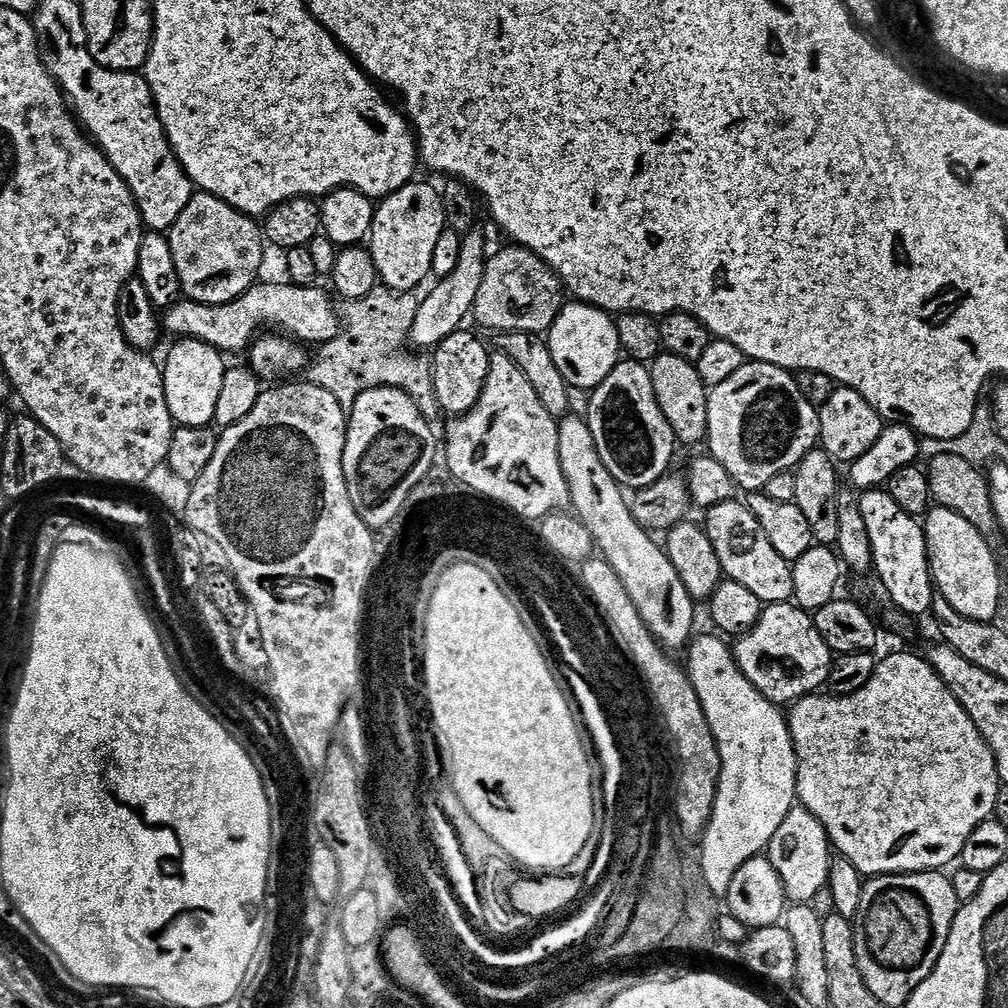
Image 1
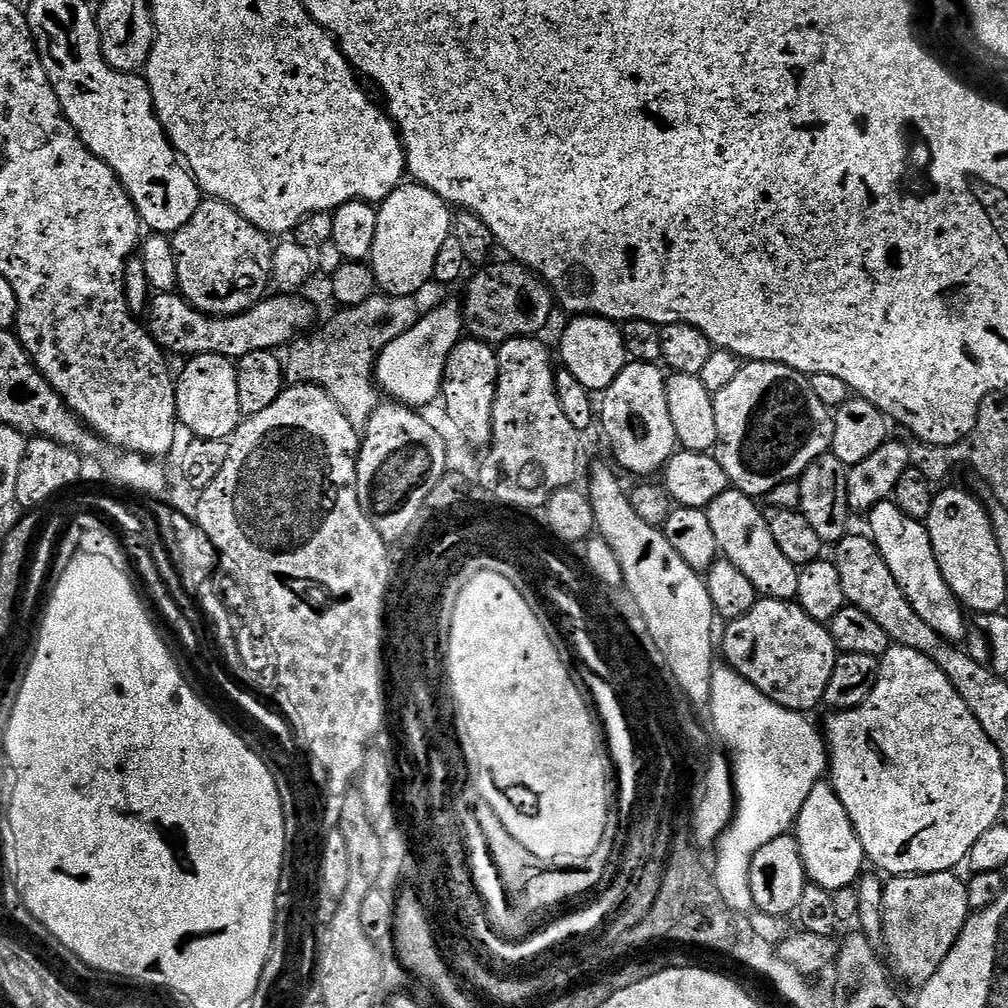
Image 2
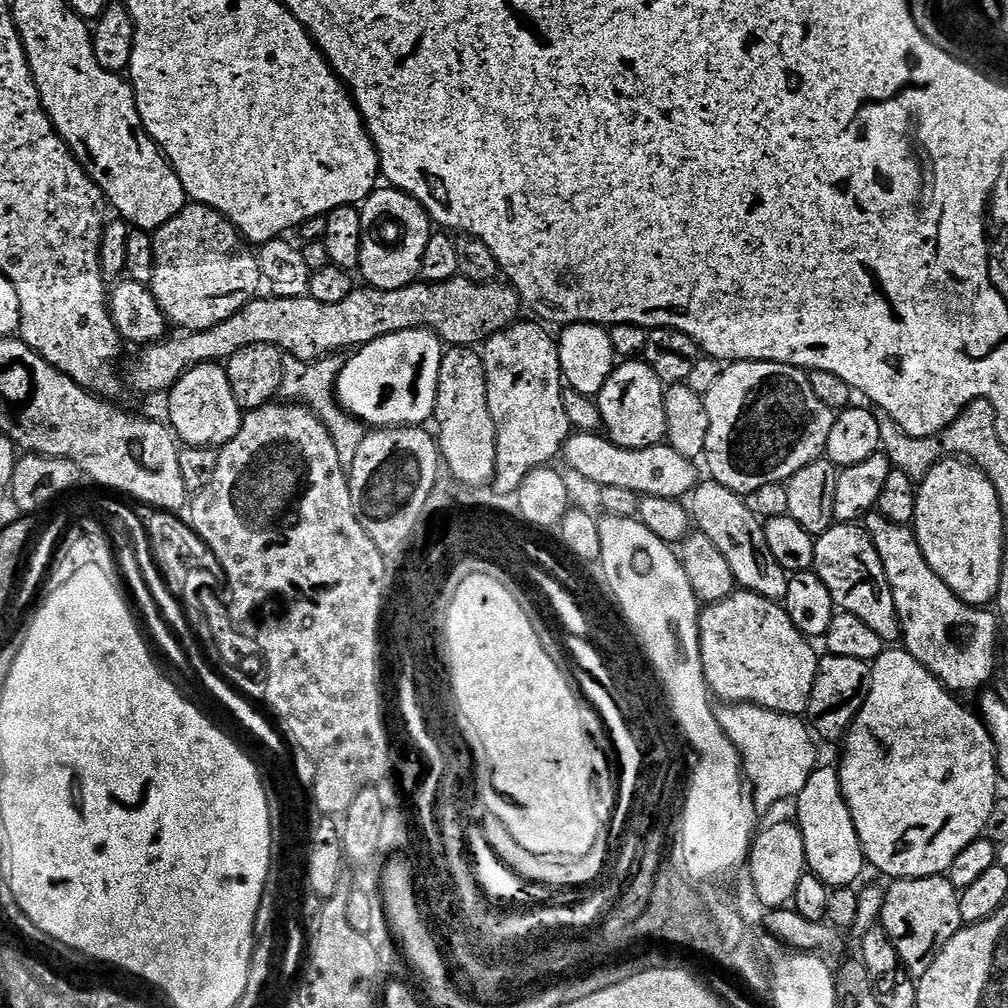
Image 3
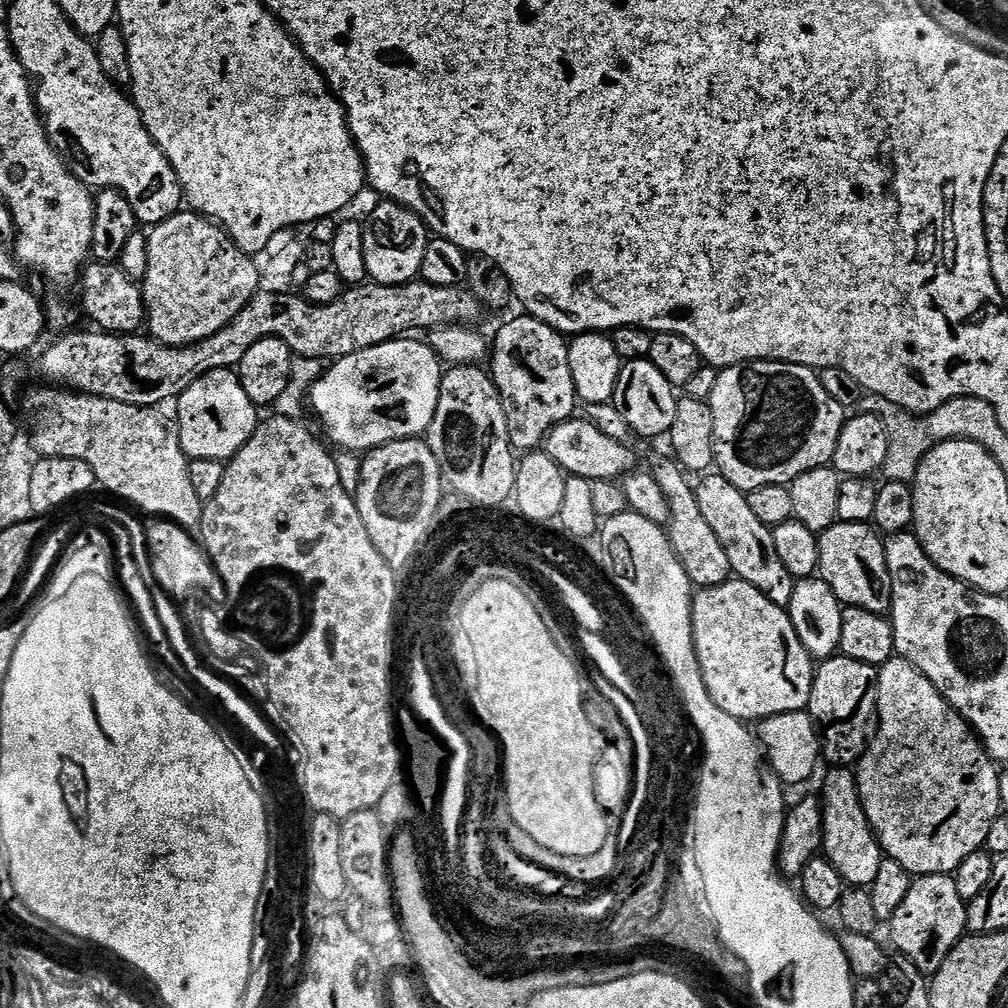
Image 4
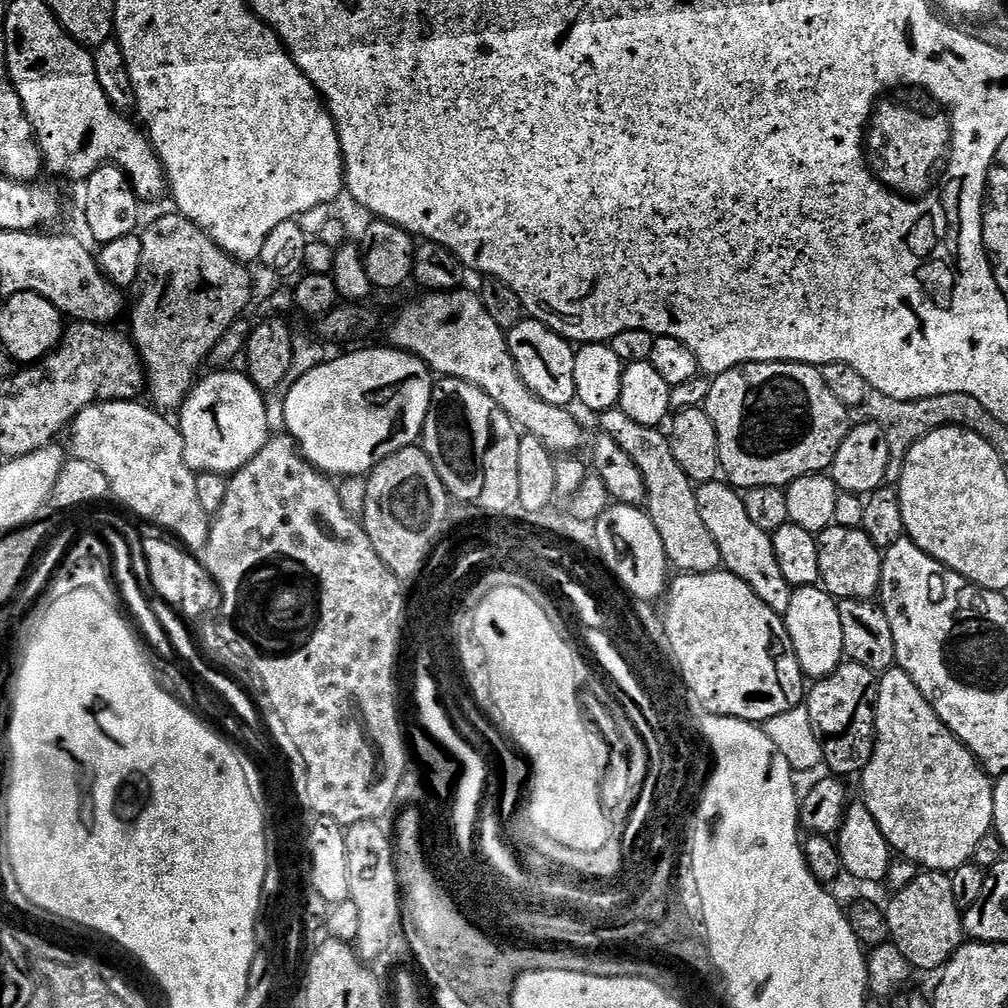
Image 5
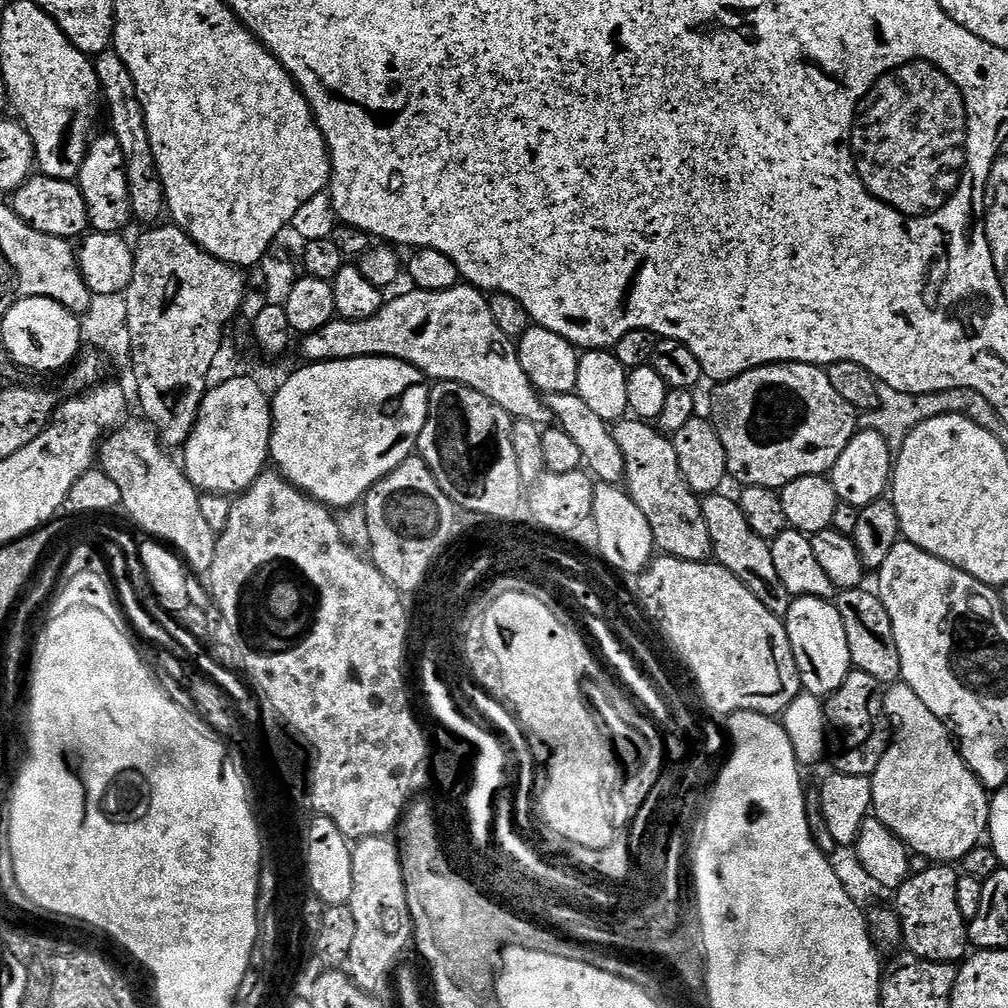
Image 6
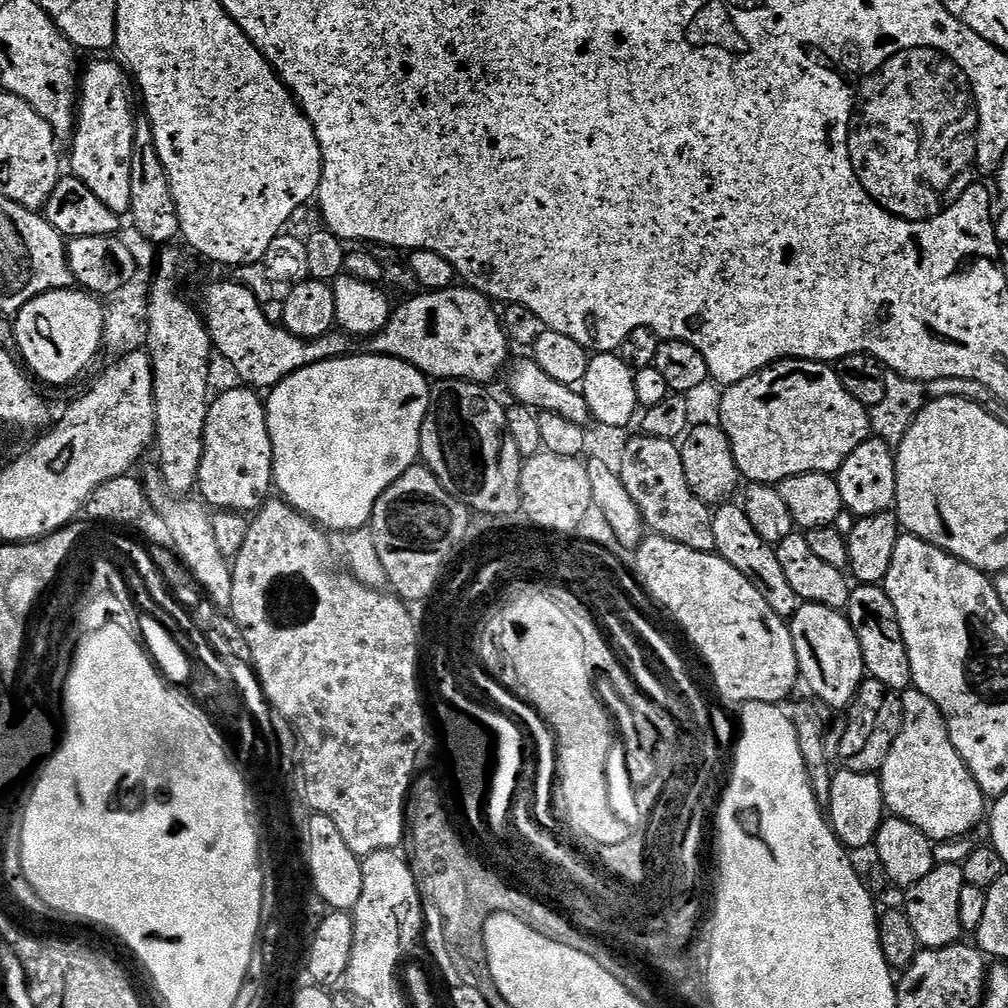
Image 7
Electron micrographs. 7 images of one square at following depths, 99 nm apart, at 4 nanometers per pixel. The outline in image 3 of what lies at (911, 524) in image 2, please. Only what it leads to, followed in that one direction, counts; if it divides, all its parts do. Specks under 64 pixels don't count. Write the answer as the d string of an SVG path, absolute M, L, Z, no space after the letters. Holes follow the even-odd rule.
M873 510L866 516L866 529L893 590L903 632L903 647L914 659L922 662L922 666L931 670L949 692L979 693L988 686L983 684L990 683L996 672L997 613L960 600L958 594L954 594L954 590L930 570L916 541L916 533L909 525L895 524Z

